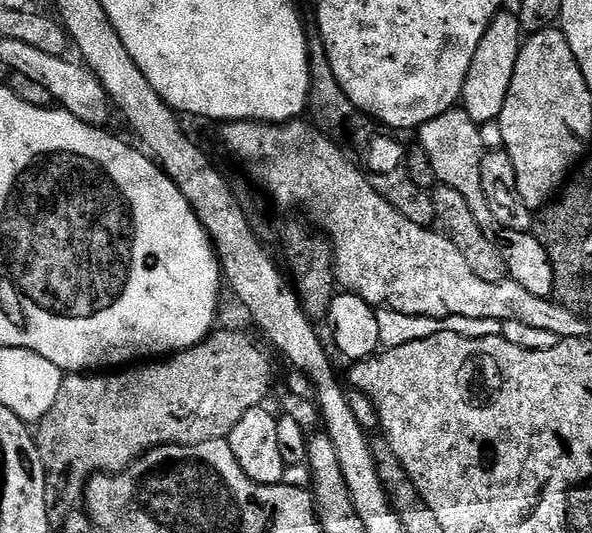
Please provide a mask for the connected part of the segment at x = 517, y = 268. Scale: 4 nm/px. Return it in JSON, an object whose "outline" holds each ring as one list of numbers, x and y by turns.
{"outline":[[456,107,419,126,417,144,423,148,425,155,429,155,436,182,453,187,453,191,465,198,465,203,469,203,469,211,473,211,473,219,477,219,477,223,481,223,481,231,489,235,489,243,493,243,493,247,497,247,497,251,505,255,508,278,521,283,521,287,525,287,525,291,530,291,533,295,551,297,555,292,555,280,545,247,541,247,534,232,506,229,493,215,493,211,489,211,489,199,485,199,485,187,481,187,481,163,485,150,481,143,479,126,462,107]]}

